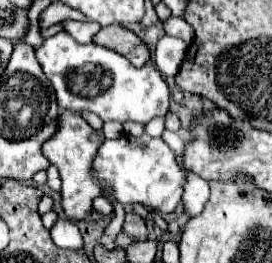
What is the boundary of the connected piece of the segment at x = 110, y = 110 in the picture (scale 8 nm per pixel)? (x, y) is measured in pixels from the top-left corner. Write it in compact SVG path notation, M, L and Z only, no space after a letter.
M65 32L45 38L37 48L37 60L53 84L57 102L63 110L89 110L101 120L115 120L121 124L127 120L147 124L155 116L165 116L169 112L171 92L151 62L147 62L143 68L135 68L121 54L93 42L79 44Z

